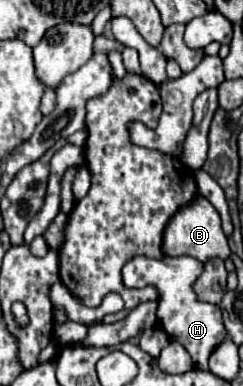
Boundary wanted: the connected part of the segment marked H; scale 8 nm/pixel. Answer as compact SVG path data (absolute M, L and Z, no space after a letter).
M137 256L129 260L123 268L123 282L129 288L141 288L141 286L153 286L157 288L157 318L163 324L165 332L171 340L179 342L191 356L197 368L209 370L207 358L211 350L225 340L227 330L223 326L223 316L217 304L203 304L195 298L193 282L203 272L203 262L191 256L163 256L159 260Z

